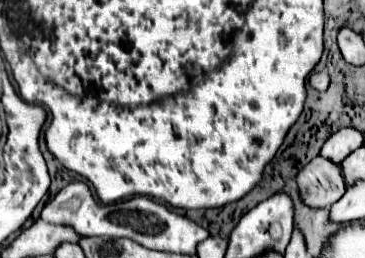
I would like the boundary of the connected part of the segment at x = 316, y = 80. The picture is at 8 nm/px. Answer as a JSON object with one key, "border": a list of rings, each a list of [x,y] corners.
{"border":[[[327,71],[311,73],[309,83],[311,83],[311,87],[313,87],[313,89],[317,89],[317,91],[325,91],[325,89],[329,87],[329,73],[327,73]]]}

